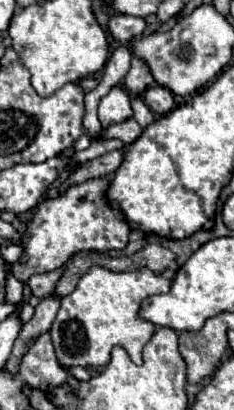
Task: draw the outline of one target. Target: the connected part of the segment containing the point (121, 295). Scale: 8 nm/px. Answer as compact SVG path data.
M95 266L85 276L79 278L73 294L61 300L61 310L49 330L55 346L59 364L63 366L97 366L109 364L111 350L123 346L135 364L141 364L141 352L151 340L155 326L139 316L139 306L149 294L169 292L173 278L167 278L149 268L111 272L107 268Z

